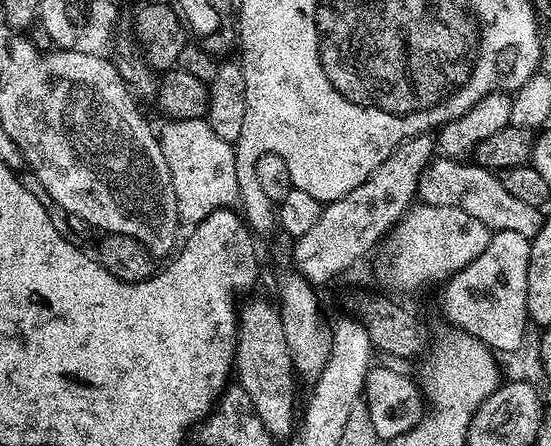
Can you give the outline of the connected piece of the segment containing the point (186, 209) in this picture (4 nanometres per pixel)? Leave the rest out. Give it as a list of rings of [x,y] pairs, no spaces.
[[[205,119],[168,120],[166,124],[163,133],[161,129],[158,134],[159,146],[169,167],[180,222],[198,223],[213,215],[213,211],[238,206],[234,144],[221,139]]]

